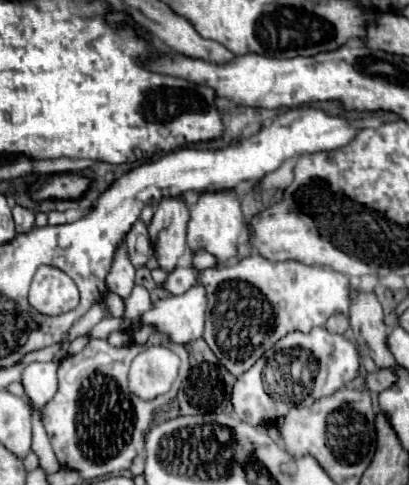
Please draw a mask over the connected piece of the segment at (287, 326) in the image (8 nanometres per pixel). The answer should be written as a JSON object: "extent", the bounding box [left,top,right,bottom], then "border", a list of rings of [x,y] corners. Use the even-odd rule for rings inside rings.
{"extent":[159,254,353,376],"border":[[[259,254],[247,256],[233,266],[203,270],[199,282],[193,268],[177,266],[159,288],[171,294],[183,294],[195,284],[203,284],[209,298],[209,328],[205,328],[203,338],[233,376],[249,370],[257,358],[287,332],[309,332],[313,326],[323,326],[333,314],[349,316],[353,302],[349,276],[329,270],[327,266],[307,266],[293,260],[271,262]]]}

